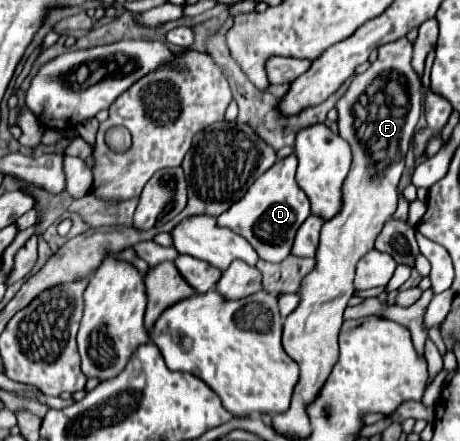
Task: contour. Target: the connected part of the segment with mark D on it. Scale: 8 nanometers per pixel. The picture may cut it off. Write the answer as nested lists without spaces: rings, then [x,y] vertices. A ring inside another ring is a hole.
[[[294,155],[276,161],[264,175],[260,175],[252,183],[252,187],[246,191],[246,195],[240,201],[232,203],[228,211],[216,217],[216,223],[220,227],[228,227],[234,233],[242,235],[254,247],[258,257],[264,261],[278,263],[286,259],[290,255],[298,227],[310,215],[310,201],[294,181],[294,173],[296,173]]]

